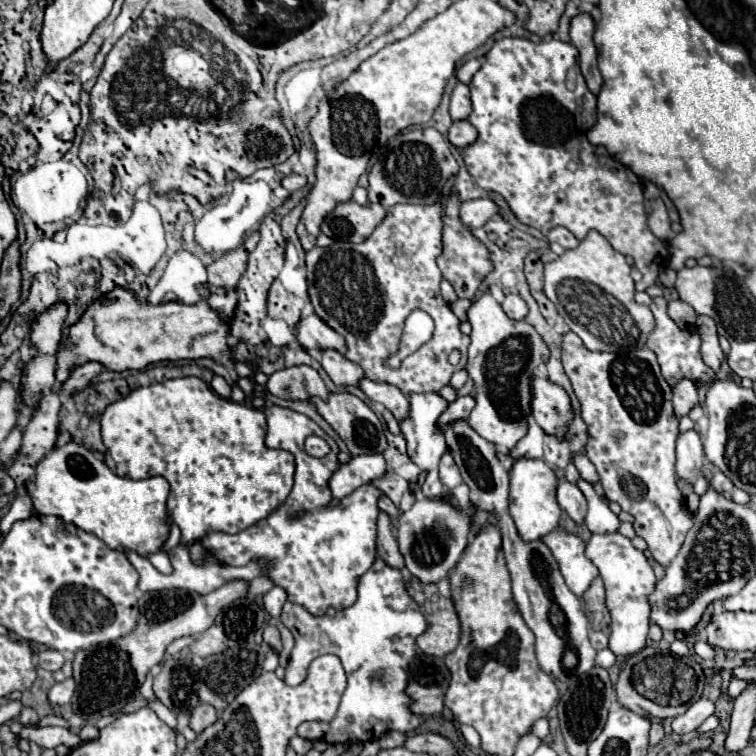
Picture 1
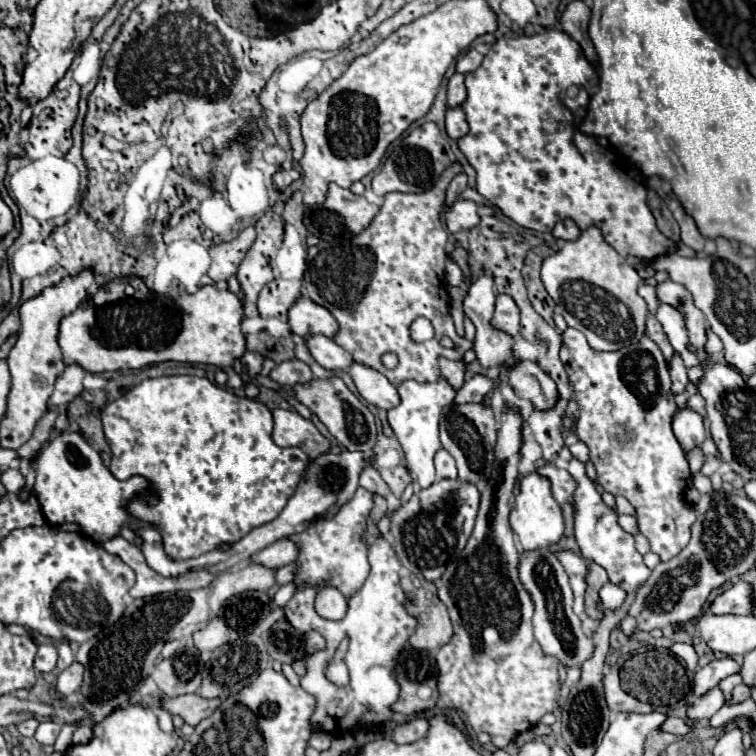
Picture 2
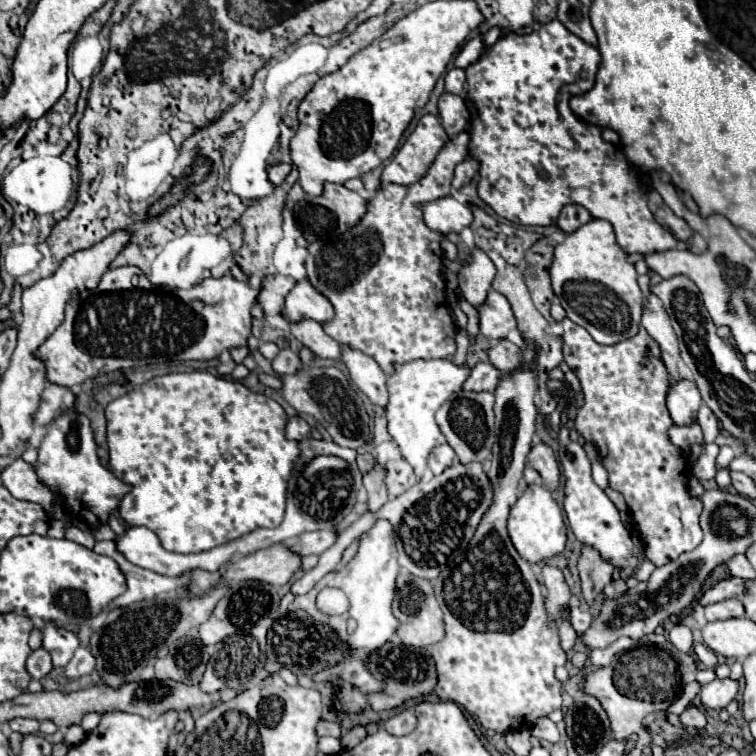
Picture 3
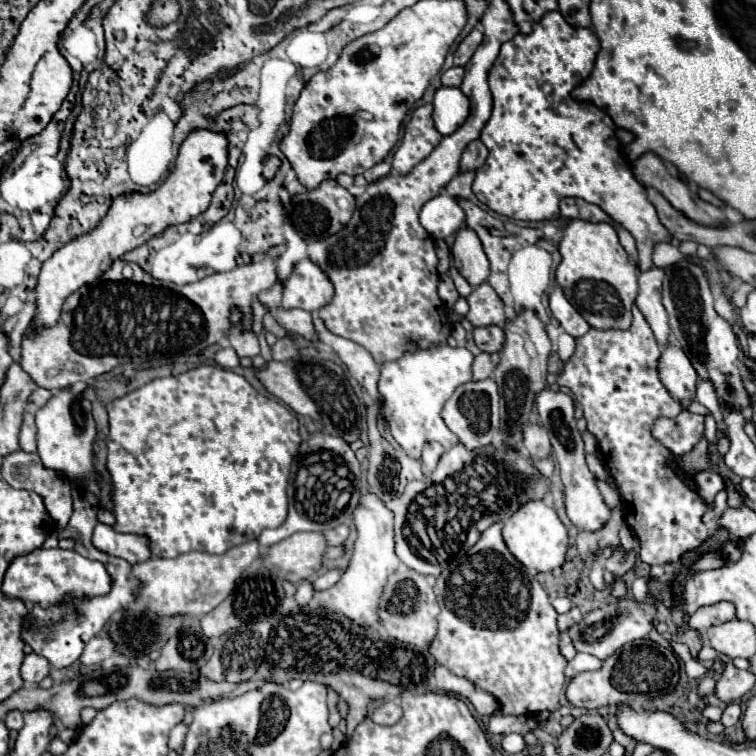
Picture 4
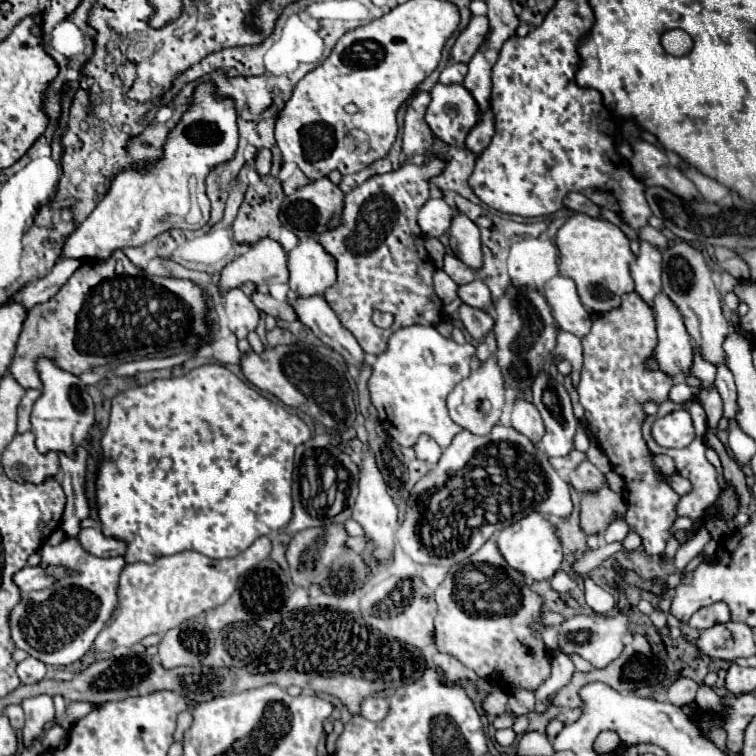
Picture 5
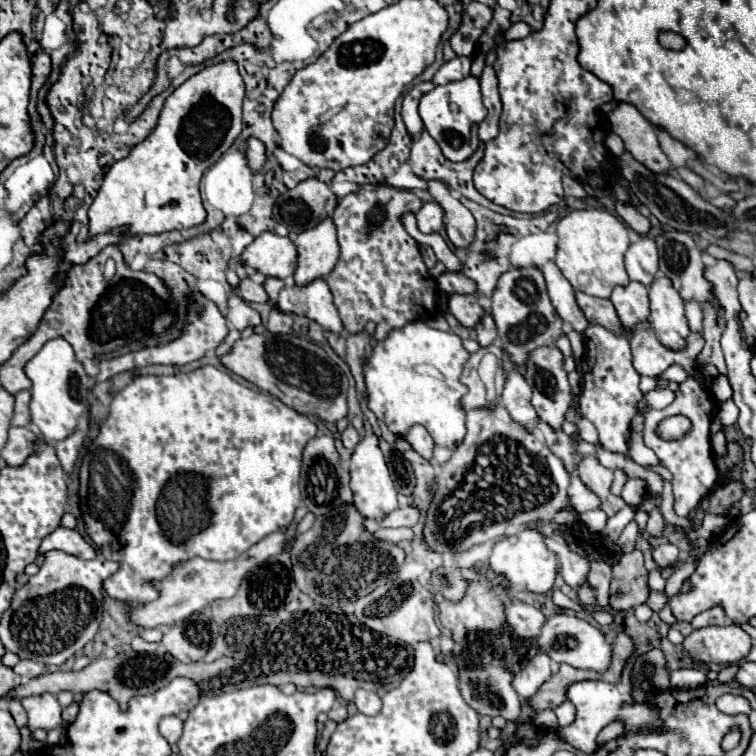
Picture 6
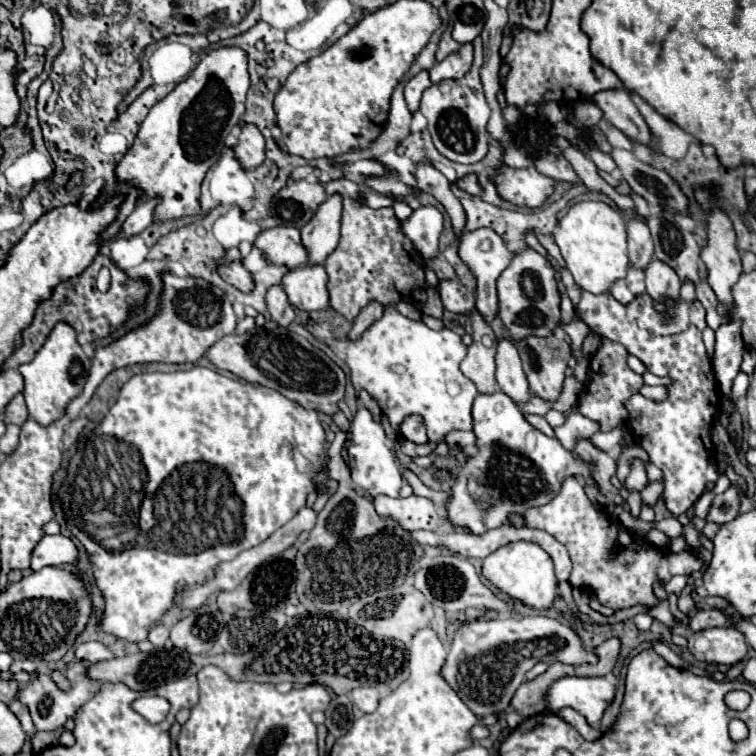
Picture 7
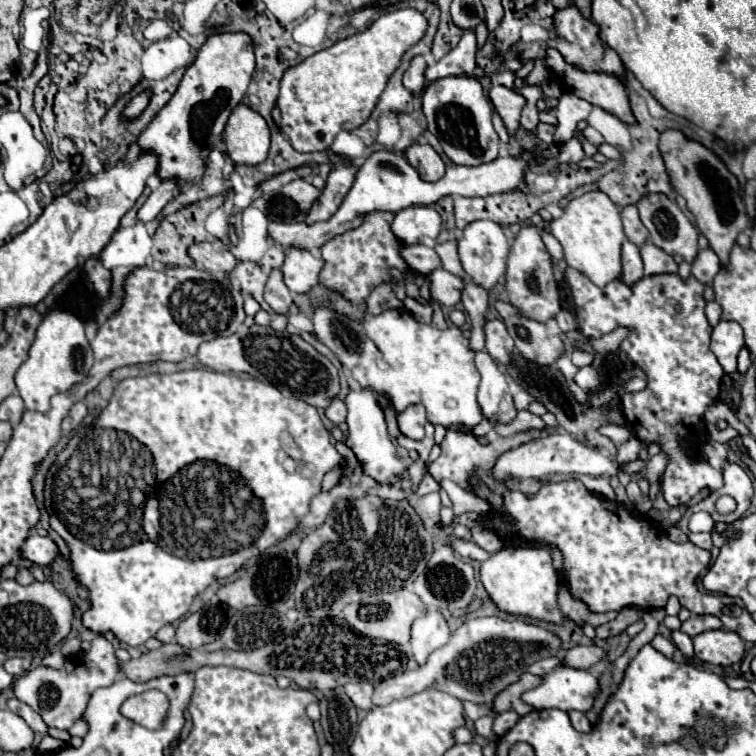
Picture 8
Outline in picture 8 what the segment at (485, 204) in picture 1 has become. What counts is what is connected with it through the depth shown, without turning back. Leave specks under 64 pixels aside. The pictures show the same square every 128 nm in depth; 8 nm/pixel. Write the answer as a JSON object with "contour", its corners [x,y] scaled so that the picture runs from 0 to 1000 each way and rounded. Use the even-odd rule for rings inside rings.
{"contour":[[[542,272],[524,280],[519,307],[534,323],[556,323],[563,315],[577,317],[582,310],[582,283],[569,272]]]}

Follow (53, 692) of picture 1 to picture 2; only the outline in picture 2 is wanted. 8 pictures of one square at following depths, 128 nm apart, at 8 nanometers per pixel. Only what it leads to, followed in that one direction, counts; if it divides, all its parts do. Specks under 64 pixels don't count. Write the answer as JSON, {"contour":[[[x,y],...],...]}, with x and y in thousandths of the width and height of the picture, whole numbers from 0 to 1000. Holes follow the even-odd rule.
{"contour":[[[98,876],[93,884],[87,884],[87,886],[77,894],[74,913],[77,913],[82,921],[90,921],[90,918],[101,915],[101,913],[106,910],[108,892],[111,892],[111,884],[106,884],[106,878]]]}

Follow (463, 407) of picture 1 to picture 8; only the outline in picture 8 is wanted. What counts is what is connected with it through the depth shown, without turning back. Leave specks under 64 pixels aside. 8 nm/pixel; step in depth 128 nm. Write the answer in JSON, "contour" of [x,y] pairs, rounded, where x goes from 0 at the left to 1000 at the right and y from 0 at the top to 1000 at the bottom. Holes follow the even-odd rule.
{"contour":[[[630,291],[614,302],[611,315],[606,317],[606,339],[616,357],[616,362],[624,368],[627,376],[638,378],[640,384],[651,384],[661,365],[669,360],[669,341],[672,341],[675,320],[664,307],[661,296],[651,296],[651,291]]]}

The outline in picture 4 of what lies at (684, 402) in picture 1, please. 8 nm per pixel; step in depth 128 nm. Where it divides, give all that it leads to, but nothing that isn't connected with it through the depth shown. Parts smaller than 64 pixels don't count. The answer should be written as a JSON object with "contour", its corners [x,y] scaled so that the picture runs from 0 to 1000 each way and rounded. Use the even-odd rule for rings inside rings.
{"contour":[[[862,354],[857,360],[847,360],[844,365],[844,394],[841,394],[841,405],[844,410],[852,415],[854,426],[860,429],[870,458],[884,458],[886,450],[886,431],[884,431],[884,418],[881,410],[876,405],[876,368],[878,360],[873,354]]]}

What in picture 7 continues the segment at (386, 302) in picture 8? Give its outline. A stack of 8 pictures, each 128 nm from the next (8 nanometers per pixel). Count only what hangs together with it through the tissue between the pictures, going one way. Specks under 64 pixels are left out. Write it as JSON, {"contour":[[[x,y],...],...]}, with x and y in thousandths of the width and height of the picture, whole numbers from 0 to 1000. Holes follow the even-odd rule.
{"contour":[[[489,399],[476,415],[474,415],[474,421],[468,423],[468,429],[466,429],[466,437],[460,439],[460,450],[474,450],[497,423],[503,423],[503,418],[505,418],[505,405],[503,402],[497,402],[497,399]]]}

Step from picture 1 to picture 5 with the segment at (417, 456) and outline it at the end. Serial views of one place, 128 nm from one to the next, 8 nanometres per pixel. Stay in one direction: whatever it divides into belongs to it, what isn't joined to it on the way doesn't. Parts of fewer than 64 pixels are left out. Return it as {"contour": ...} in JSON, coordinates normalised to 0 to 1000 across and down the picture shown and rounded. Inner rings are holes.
{"contour":[[[540,431],[516,444],[513,463],[492,481],[487,505],[492,534],[500,542],[503,561],[529,590],[548,590],[556,574],[571,577],[585,593],[593,593],[598,579],[611,571],[593,550],[590,524],[598,513],[622,497],[627,471],[624,455],[603,455],[587,447],[574,431]]]}

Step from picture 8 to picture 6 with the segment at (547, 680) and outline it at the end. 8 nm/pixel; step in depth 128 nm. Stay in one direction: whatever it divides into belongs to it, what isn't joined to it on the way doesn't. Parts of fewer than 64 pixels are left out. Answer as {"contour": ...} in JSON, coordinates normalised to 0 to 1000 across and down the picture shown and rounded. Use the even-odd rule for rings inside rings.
{"contour":[[[775,899],[775,902],[762,902],[751,910],[749,915],[751,926],[762,934],[762,955],[750,962],[739,962],[737,971],[762,992],[772,997],[783,997],[788,992],[788,974],[791,968],[804,960],[807,955],[823,955],[828,968],[870,968],[876,963],[873,952],[873,939],[860,931],[860,929],[839,929],[836,918],[820,918],[812,905],[804,905],[799,899]]]}

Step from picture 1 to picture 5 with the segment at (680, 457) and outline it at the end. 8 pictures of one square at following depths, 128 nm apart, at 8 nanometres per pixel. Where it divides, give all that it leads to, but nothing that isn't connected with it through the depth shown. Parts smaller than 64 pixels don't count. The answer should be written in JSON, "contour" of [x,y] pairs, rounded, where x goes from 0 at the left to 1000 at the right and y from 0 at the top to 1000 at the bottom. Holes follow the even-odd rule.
{"contour":[[[878,386],[865,397],[865,421],[870,437],[868,479],[873,489],[889,500],[913,495],[918,474],[915,450],[910,450],[910,439],[905,439],[899,413],[894,413],[894,405]]]}

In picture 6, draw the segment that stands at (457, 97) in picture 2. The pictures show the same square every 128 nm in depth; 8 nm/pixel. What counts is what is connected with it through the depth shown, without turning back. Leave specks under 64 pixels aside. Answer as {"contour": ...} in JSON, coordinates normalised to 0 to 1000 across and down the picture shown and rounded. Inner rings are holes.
{"contour":[[[601,77],[590,82],[571,103],[574,111],[593,111],[598,106],[611,106],[622,98],[622,77]]]}

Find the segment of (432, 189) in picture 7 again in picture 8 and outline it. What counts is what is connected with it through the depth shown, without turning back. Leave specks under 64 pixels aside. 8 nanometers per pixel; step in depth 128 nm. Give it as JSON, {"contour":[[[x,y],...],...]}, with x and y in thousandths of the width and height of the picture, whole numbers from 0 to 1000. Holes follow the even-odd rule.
{"contour":[[[545,190],[537,198],[537,209],[540,209],[542,220],[548,220],[550,228],[556,230],[556,235],[563,241],[577,241],[590,228],[587,214],[574,201],[574,196],[566,190]]]}

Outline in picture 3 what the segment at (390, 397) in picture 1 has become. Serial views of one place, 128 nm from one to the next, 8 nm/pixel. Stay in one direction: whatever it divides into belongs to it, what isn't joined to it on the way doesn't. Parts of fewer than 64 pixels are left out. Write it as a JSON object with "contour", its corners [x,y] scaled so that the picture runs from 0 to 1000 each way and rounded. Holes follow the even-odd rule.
{"contour":[[[463,460],[452,463],[452,479],[458,481],[466,505],[489,526],[489,532],[508,540],[513,534],[513,513],[511,495],[503,484],[489,471]]]}

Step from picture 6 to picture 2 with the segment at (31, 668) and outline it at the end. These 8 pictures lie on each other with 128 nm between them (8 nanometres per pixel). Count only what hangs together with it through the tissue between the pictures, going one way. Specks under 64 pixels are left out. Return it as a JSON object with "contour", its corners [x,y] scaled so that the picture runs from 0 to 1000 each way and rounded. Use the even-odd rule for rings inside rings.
{"contour":[[[71,852],[50,854],[45,884],[50,889],[69,889],[74,884],[74,873],[77,873],[77,862],[74,862],[74,854]]]}

